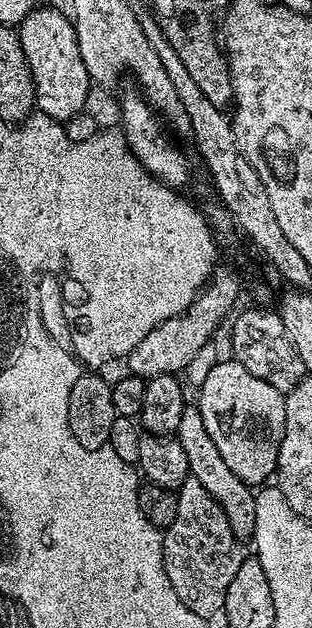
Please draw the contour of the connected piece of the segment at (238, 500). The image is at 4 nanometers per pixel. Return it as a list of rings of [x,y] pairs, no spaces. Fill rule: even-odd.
[[[187,406],[183,410],[183,418],[179,422],[176,440],[187,454],[187,466],[190,476],[207,489],[207,494],[223,506],[223,514],[227,514],[227,522],[231,522],[231,530],[238,538],[252,537],[255,530],[255,492],[250,485],[245,484],[223,462],[219,450],[215,450],[215,441],[207,434],[207,426],[203,426],[203,414],[195,406]]]

